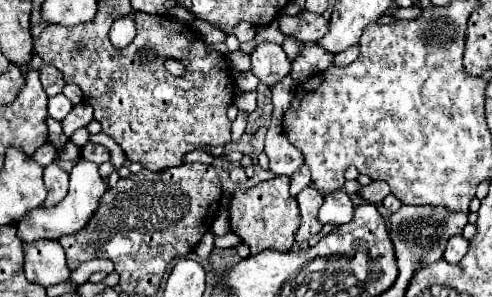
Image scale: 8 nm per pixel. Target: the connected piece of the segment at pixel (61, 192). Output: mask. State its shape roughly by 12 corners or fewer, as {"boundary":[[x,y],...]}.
{"boundary":[[58,161],[44,167],[52,207],[68,193],[68,173]]}

